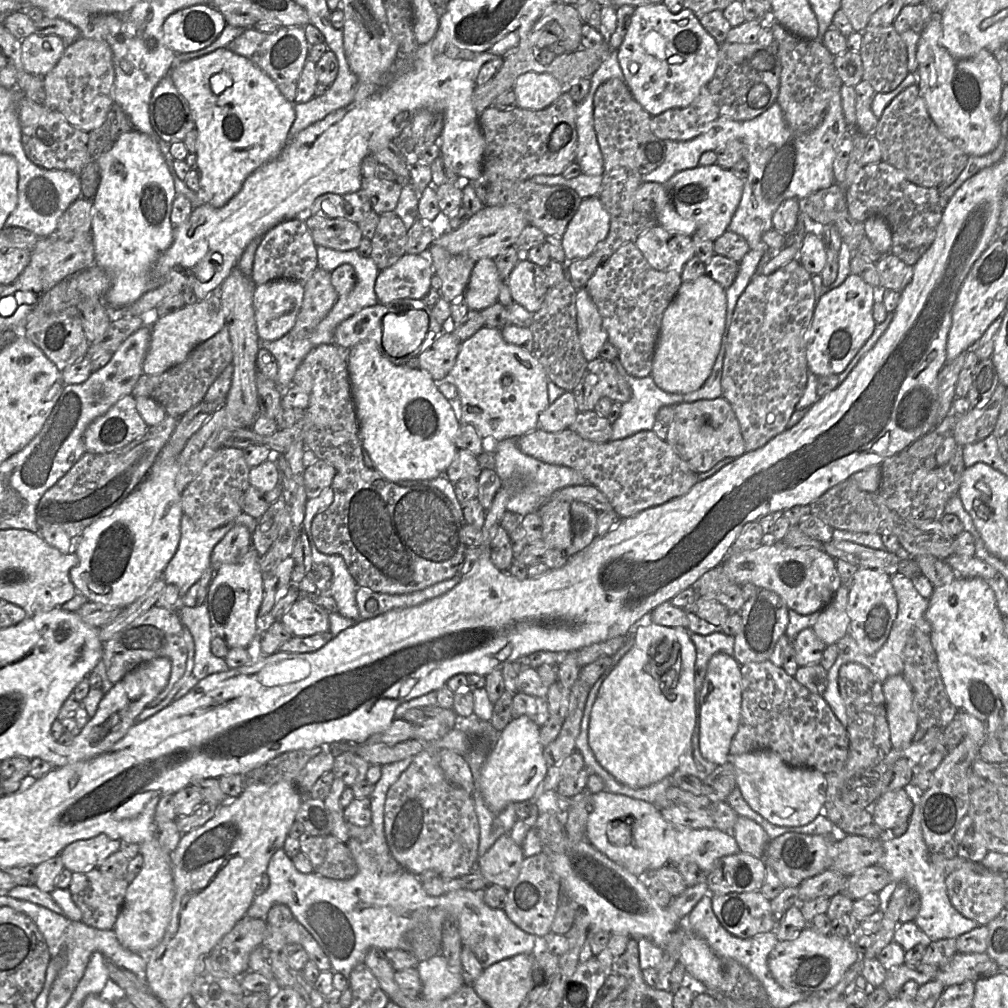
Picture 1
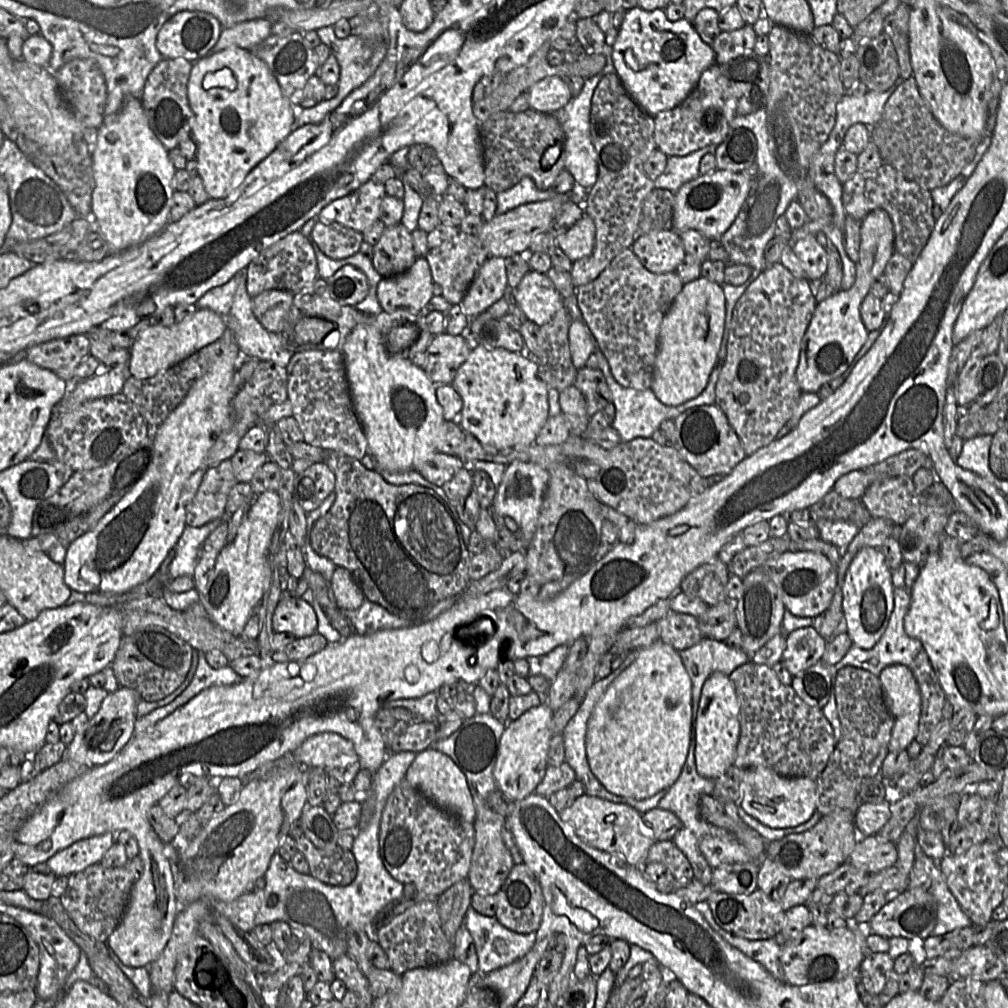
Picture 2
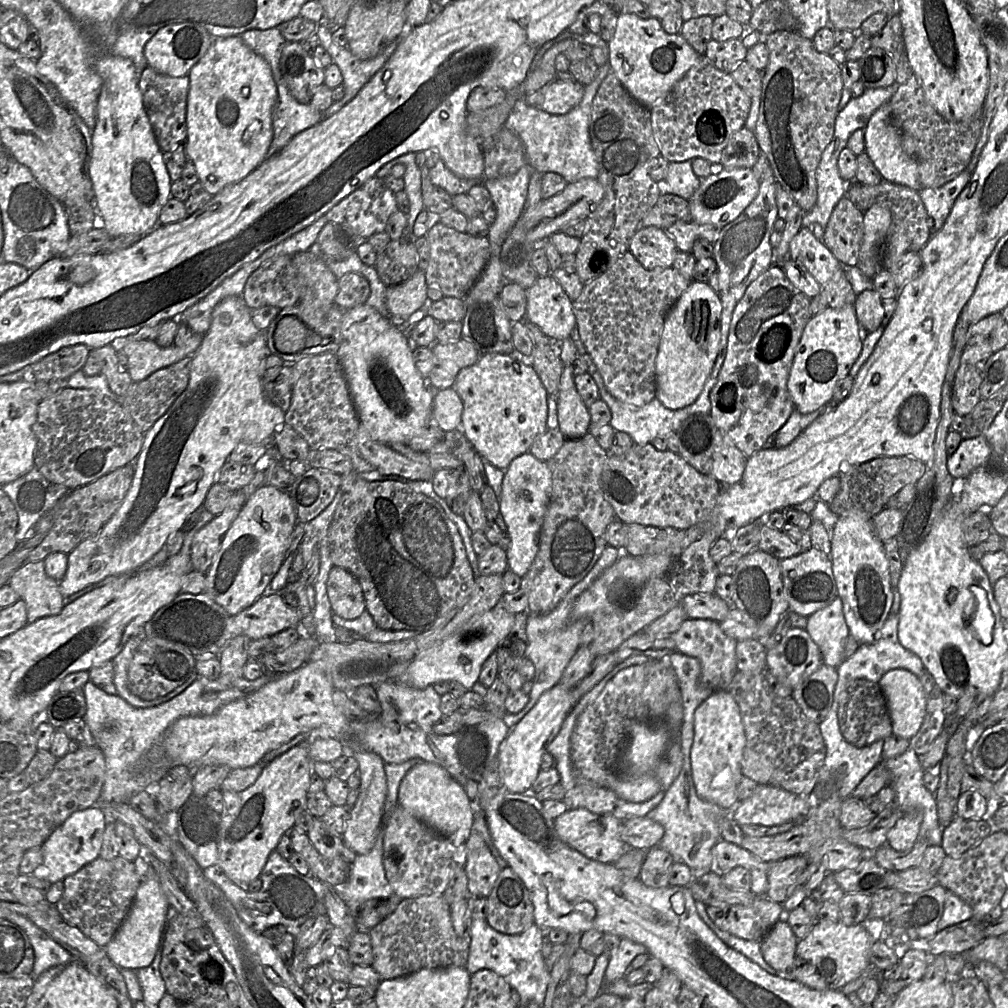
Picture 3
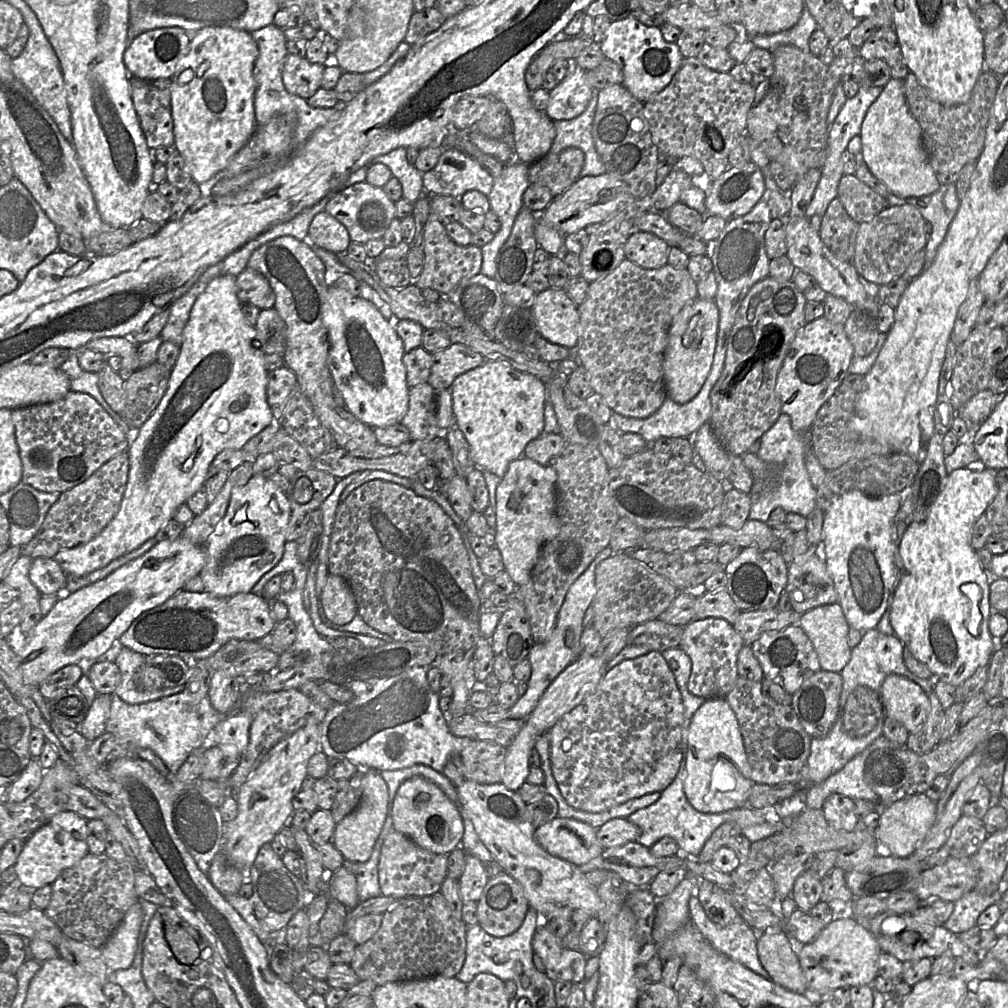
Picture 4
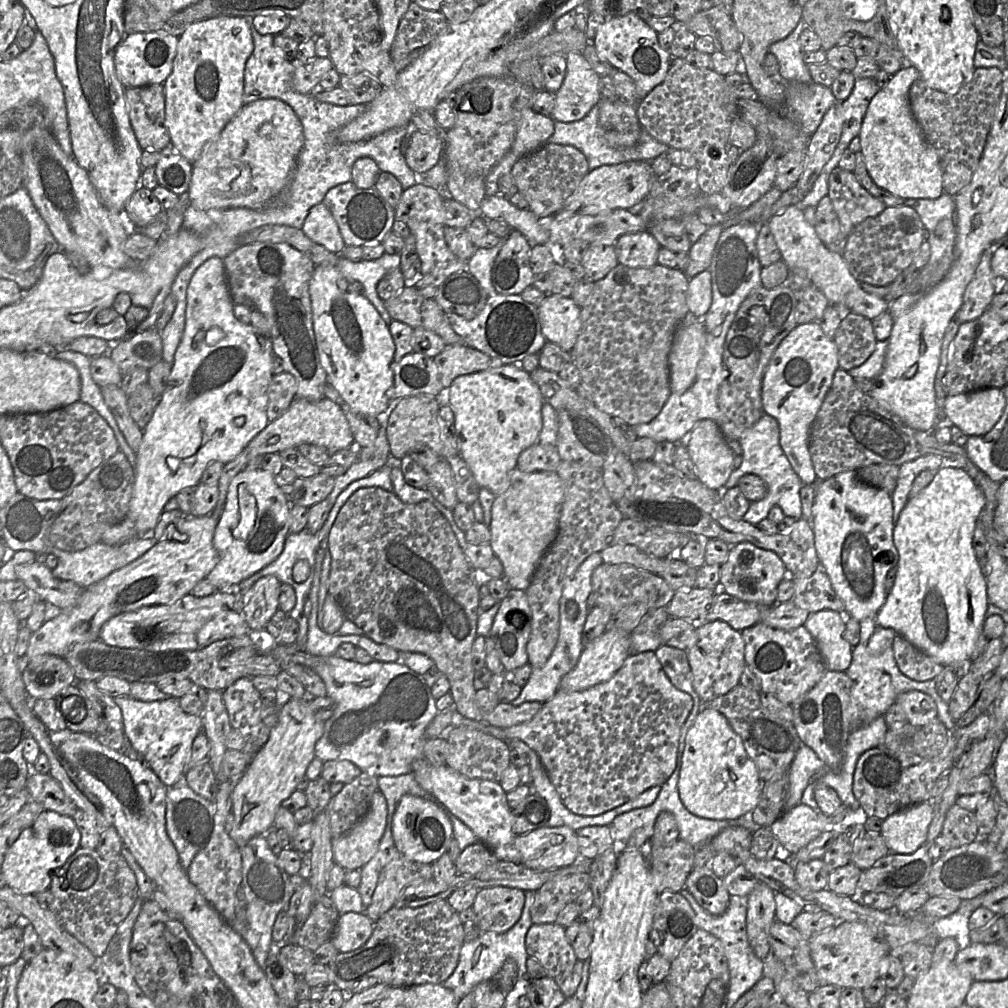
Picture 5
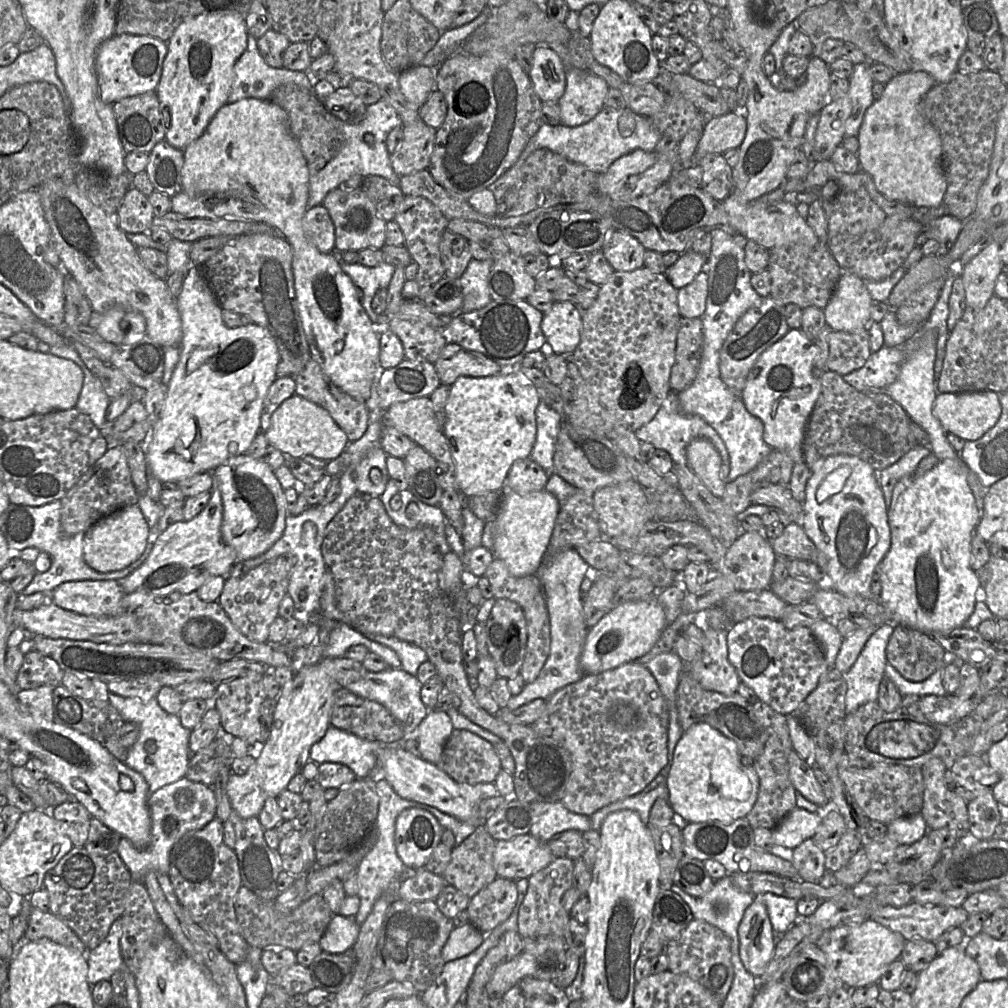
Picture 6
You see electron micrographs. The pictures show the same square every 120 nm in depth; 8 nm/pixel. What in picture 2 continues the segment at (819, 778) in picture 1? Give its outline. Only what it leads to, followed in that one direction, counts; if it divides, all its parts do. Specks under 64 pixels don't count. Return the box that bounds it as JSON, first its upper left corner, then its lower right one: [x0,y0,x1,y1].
[741,766,817,828]

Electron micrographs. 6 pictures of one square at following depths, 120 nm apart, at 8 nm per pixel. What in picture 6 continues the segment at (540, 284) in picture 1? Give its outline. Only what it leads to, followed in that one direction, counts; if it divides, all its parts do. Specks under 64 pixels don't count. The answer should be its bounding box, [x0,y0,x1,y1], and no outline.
[541,301,582,356]

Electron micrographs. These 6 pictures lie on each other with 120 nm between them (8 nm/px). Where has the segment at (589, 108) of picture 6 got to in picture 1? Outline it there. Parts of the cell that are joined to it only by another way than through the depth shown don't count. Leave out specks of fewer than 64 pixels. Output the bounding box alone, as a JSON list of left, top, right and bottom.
[512,72,565,110]

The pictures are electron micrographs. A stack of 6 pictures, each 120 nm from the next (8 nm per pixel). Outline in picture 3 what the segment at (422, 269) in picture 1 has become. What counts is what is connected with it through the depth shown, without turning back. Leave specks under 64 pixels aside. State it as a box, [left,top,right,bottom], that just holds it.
[385,269,429,319]

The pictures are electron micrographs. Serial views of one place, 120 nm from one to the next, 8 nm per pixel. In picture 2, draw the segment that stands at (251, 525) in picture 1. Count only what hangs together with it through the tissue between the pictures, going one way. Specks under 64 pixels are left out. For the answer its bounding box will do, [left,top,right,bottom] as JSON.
[169,514,230,580]

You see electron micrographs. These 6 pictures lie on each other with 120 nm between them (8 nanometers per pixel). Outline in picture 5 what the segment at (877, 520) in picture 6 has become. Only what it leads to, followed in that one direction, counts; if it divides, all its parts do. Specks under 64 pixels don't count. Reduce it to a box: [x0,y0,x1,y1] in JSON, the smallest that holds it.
[812,470,897,622]

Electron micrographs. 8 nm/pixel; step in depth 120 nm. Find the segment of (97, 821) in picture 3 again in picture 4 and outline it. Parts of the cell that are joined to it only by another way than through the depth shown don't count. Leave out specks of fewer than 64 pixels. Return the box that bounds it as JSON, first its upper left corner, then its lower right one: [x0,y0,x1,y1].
[14,812,89,890]

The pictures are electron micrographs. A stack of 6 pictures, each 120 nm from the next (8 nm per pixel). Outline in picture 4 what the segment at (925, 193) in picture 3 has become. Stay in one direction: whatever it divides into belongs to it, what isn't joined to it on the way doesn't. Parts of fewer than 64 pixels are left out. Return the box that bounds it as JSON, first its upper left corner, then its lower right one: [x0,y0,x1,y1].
[886,183,960,271]

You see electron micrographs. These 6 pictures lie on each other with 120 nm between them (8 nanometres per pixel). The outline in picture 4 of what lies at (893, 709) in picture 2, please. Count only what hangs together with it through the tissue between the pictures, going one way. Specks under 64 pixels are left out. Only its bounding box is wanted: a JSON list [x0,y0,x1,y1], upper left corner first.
[881,674,930,733]

